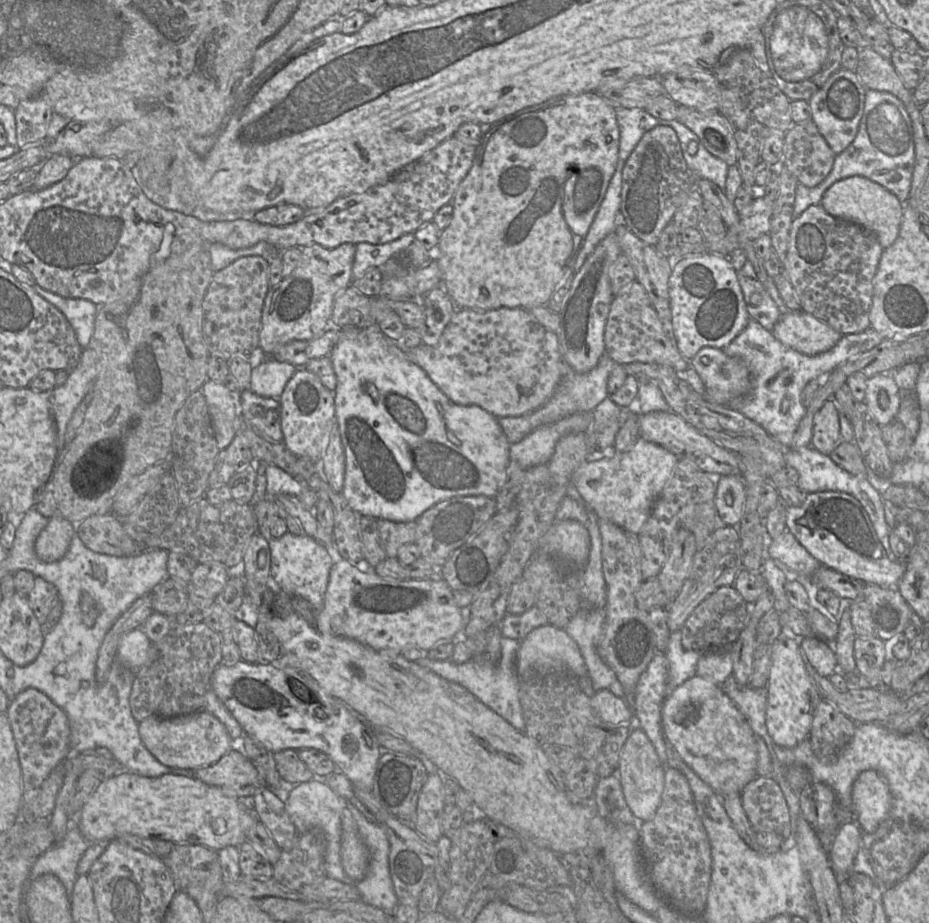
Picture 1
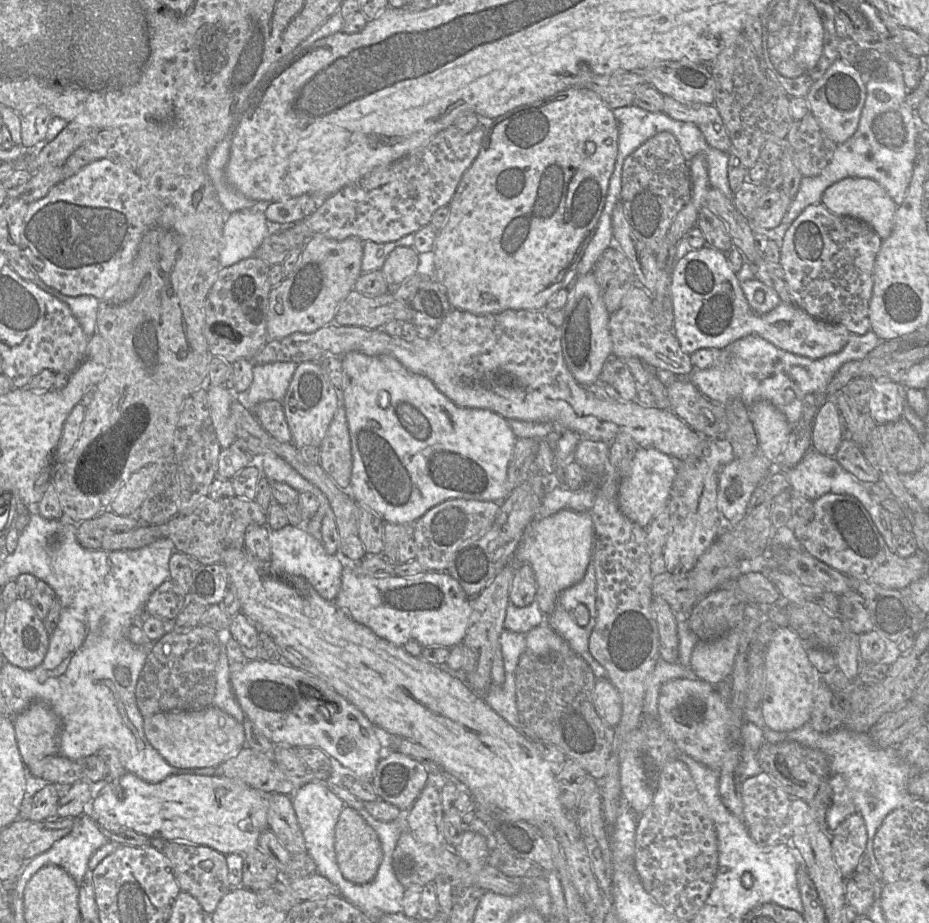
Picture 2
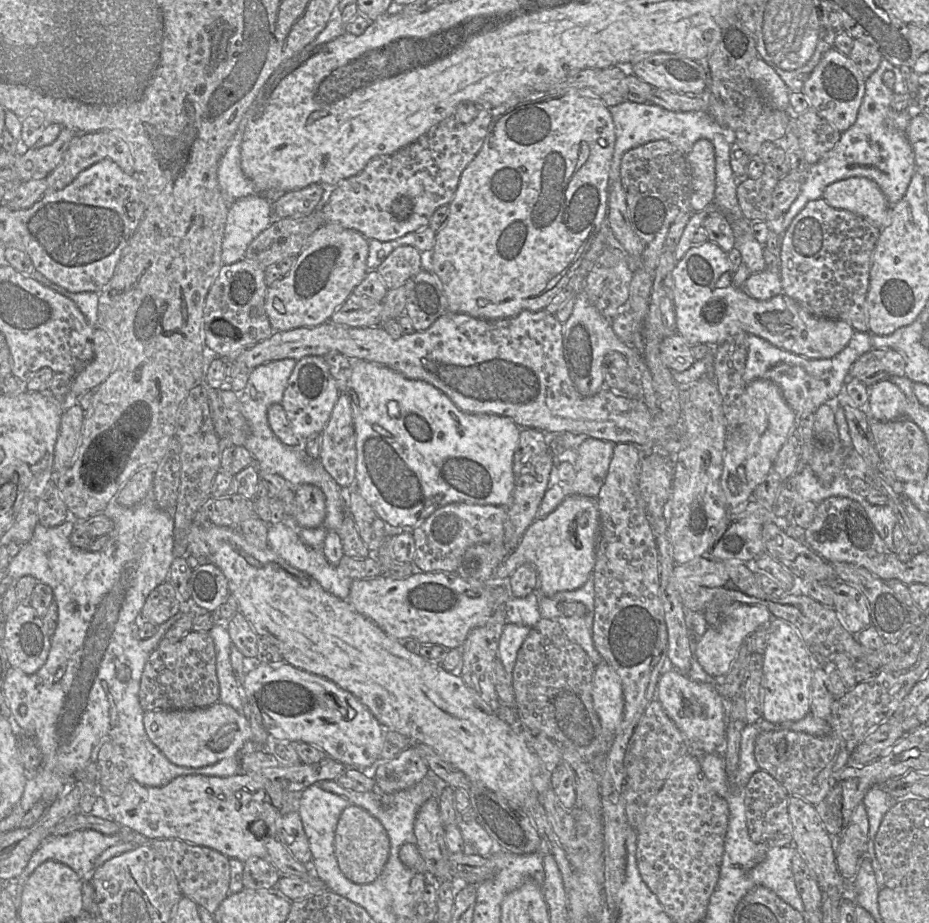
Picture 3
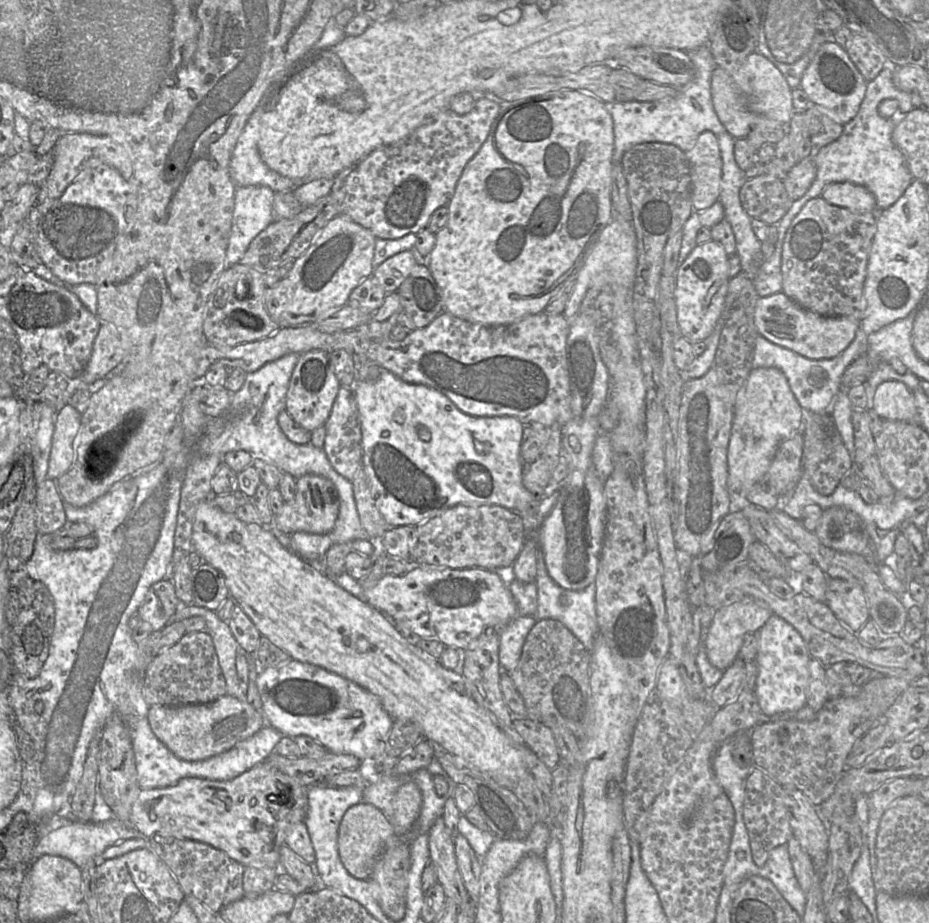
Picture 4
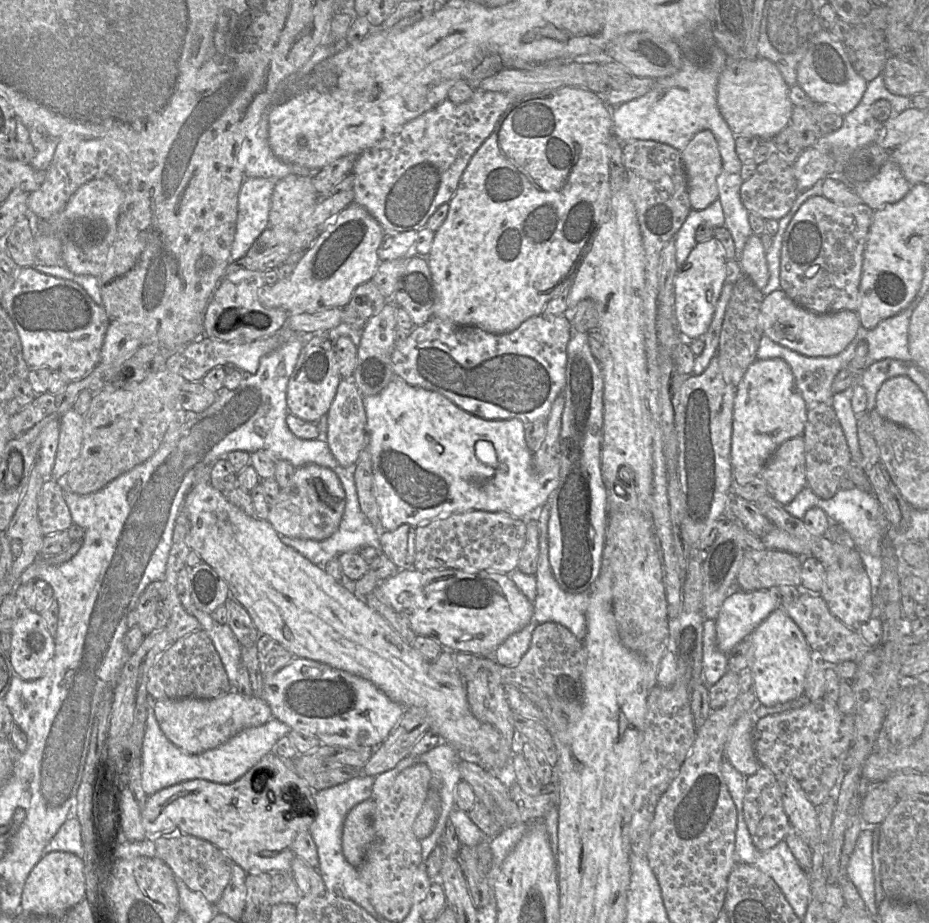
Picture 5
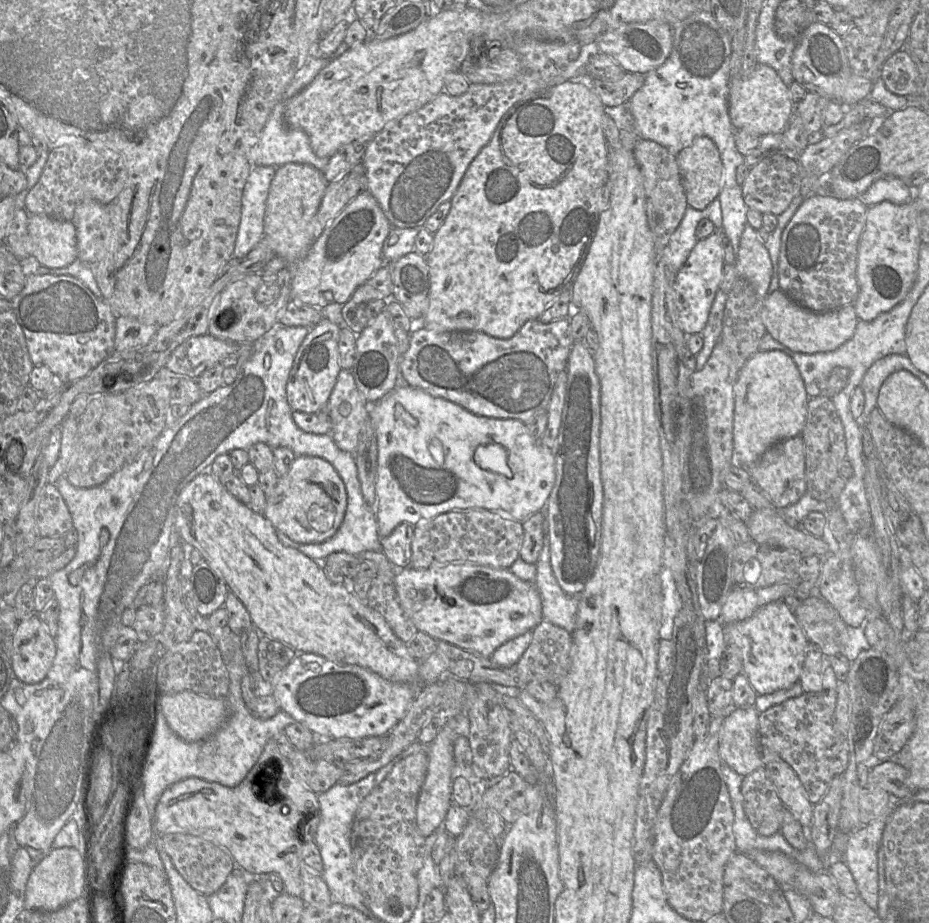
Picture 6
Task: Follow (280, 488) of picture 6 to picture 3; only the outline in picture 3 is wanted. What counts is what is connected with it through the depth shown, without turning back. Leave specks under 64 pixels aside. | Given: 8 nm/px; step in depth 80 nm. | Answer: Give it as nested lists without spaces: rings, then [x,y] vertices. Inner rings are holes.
[[[302,484],[295,488],[295,511],[293,517],[286,517],[285,524],[293,524],[297,529],[317,528],[322,525],[326,517],[326,500],[320,488]]]

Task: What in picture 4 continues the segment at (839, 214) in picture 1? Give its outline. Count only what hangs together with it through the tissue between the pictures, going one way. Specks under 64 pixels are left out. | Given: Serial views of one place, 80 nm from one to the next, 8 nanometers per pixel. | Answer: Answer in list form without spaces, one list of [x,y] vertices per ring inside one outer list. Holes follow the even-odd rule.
[[[836,182],[825,186],[822,198],[828,203],[847,208],[855,213],[876,212],[876,202],[872,193],[864,186],[851,182]]]

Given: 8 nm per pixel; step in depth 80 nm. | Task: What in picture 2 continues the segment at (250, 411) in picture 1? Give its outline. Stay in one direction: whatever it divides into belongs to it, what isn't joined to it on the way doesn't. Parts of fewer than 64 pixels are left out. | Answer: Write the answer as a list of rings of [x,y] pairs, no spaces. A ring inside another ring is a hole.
[[[276,400],[260,402],[252,412],[261,426],[276,440],[291,442],[292,437],[281,402]]]

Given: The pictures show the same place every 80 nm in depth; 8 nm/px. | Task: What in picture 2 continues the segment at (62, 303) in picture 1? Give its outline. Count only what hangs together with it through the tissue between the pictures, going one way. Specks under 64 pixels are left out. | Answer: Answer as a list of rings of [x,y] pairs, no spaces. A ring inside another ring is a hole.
[[[38,276],[35,278],[35,284],[37,286],[70,307],[73,315],[88,337],[91,337],[96,332],[99,299],[92,295],[67,296],[58,290],[47,286]]]

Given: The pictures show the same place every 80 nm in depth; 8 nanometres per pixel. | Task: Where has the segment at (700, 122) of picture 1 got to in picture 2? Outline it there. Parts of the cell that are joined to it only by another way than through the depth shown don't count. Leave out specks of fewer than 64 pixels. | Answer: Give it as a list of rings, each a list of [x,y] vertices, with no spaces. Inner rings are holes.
[[[664,96],[663,112],[674,120],[694,123],[703,133],[709,146],[723,152],[730,152],[731,140],[714,105],[679,102]]]

